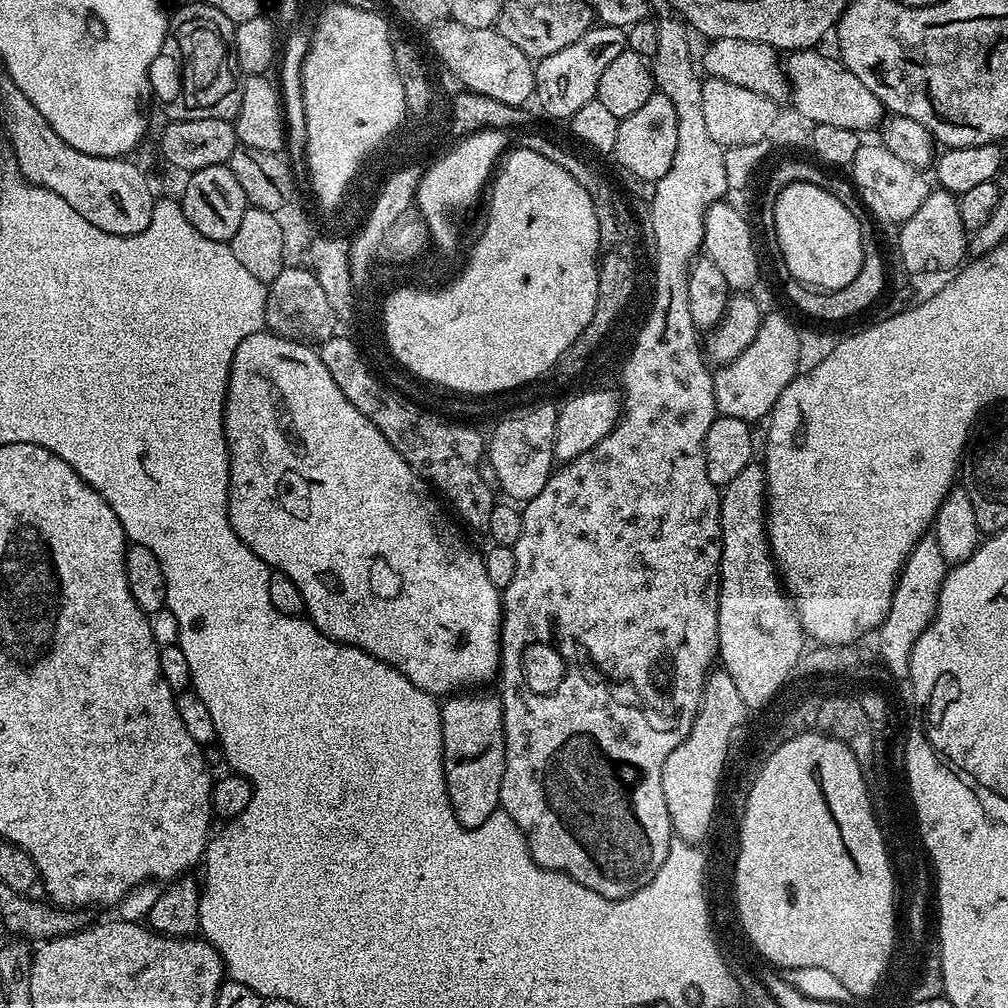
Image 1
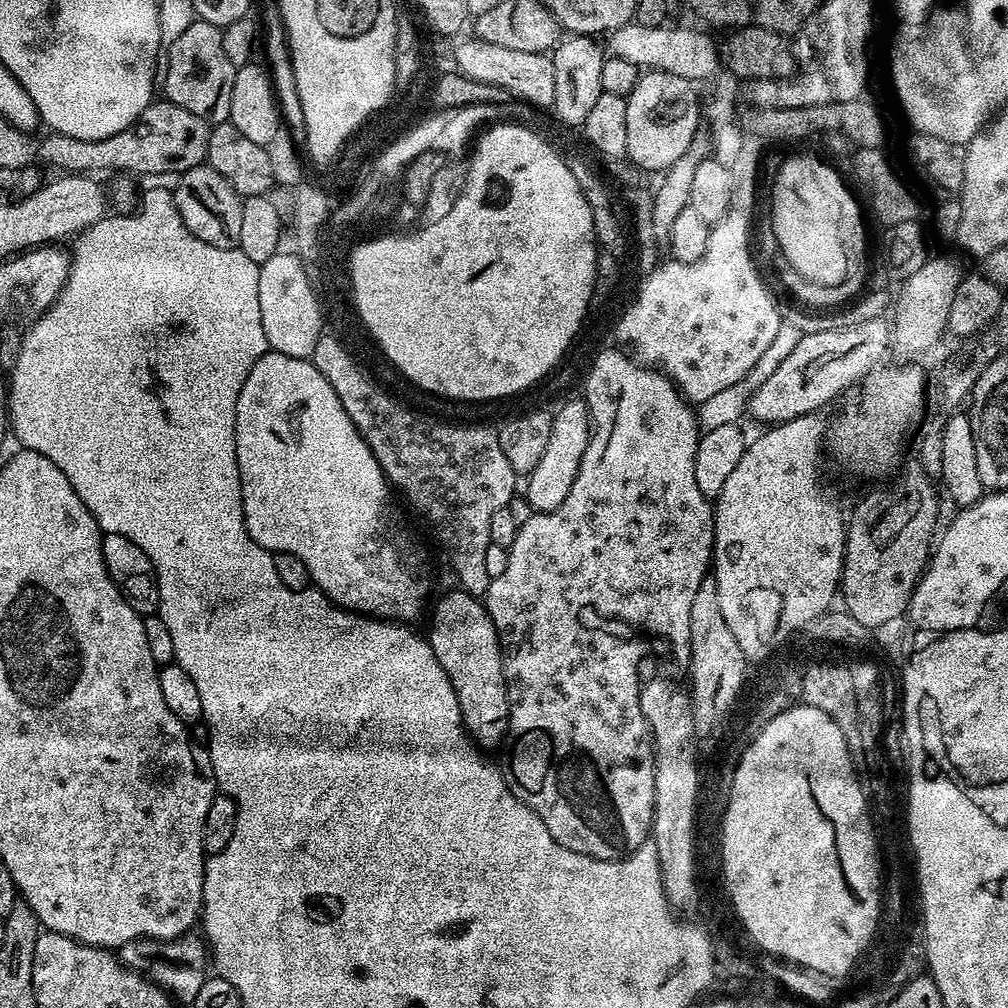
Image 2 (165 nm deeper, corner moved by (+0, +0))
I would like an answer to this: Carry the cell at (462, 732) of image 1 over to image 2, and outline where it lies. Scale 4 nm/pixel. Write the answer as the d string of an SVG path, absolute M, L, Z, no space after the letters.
M455 591L437 598L426 639L458 694L464 731L481 749L501 747L508 734L510 702L498 634L483 603L466 591Z

